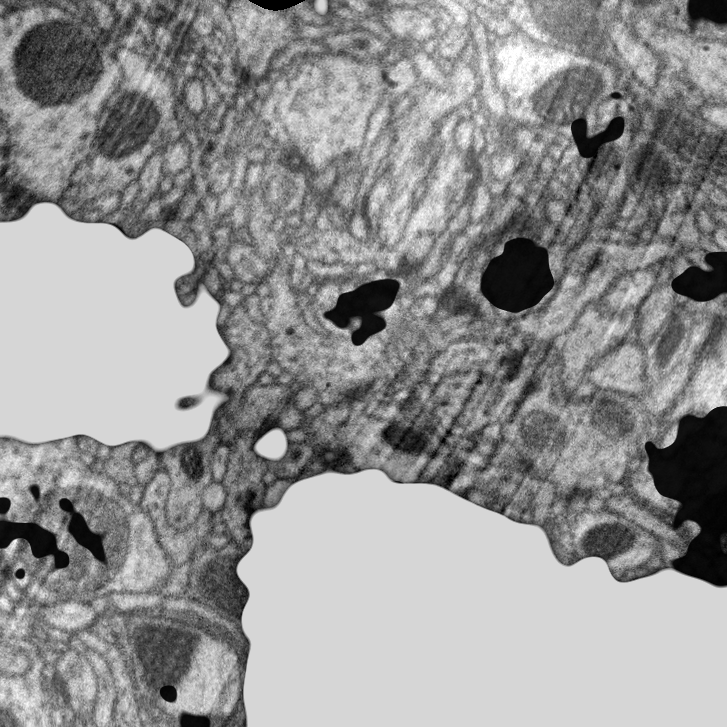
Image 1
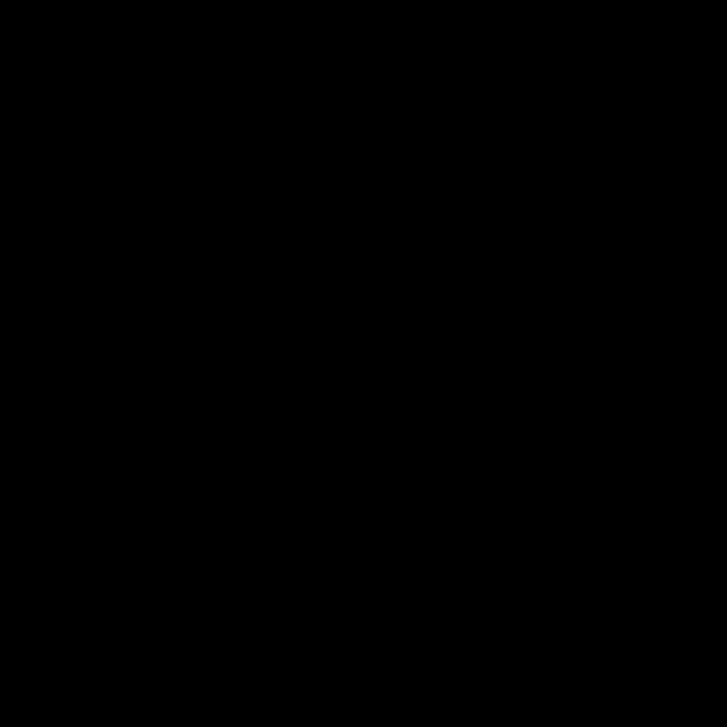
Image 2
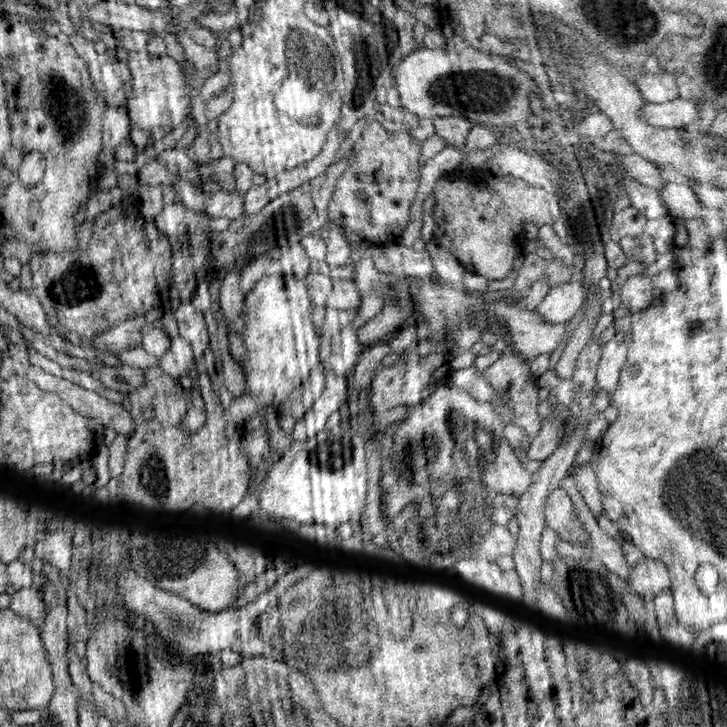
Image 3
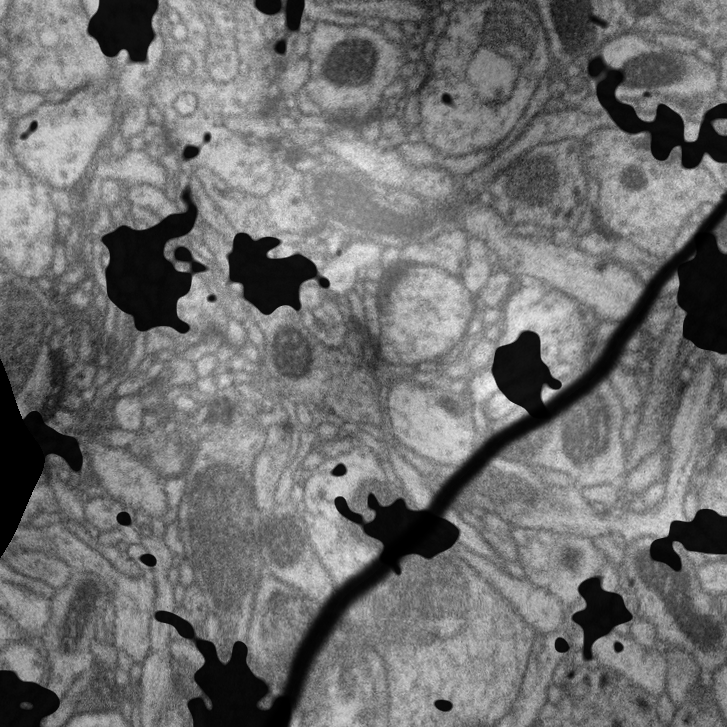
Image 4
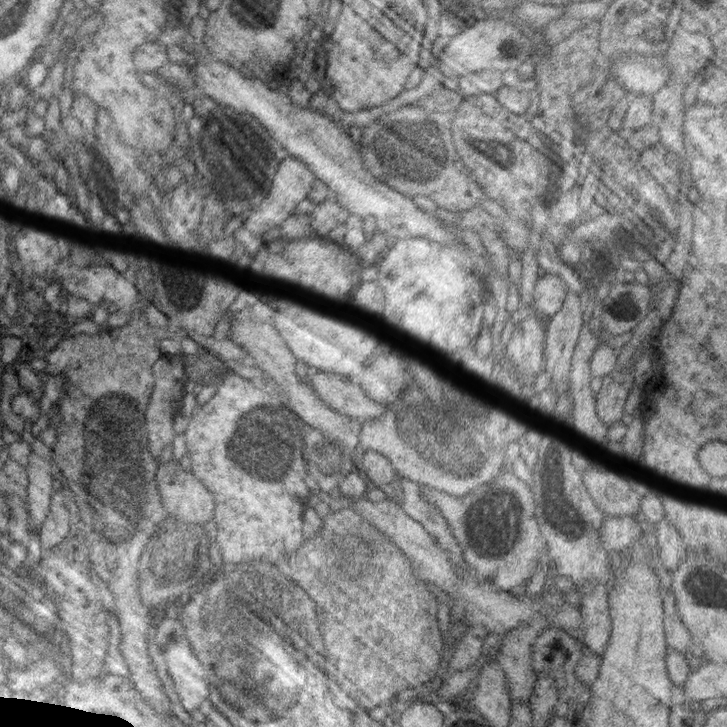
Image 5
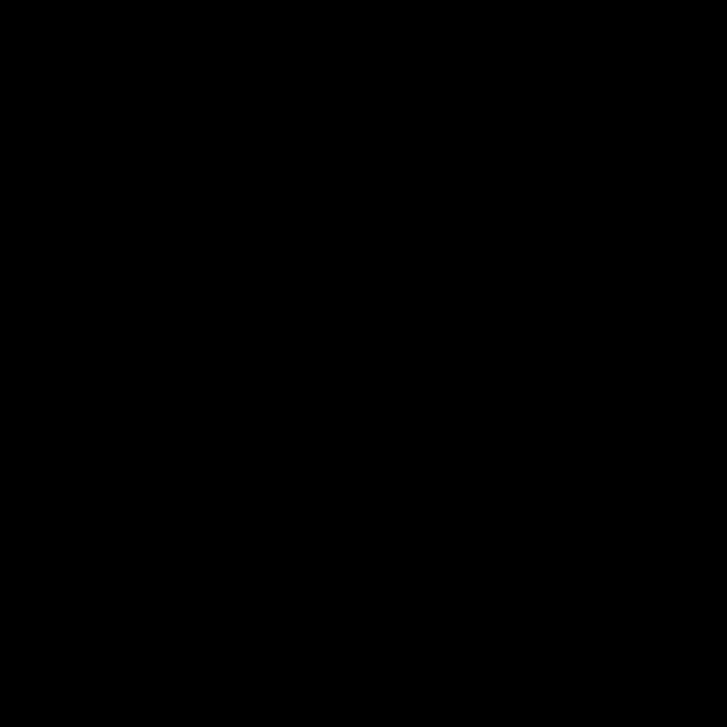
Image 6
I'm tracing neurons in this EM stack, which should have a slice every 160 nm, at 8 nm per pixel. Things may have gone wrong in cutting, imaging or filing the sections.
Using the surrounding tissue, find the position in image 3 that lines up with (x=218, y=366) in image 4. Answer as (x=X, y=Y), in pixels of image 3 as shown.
(x=75, y=473)

